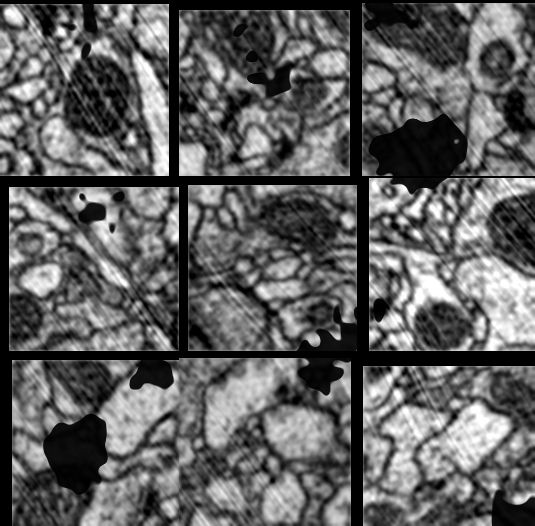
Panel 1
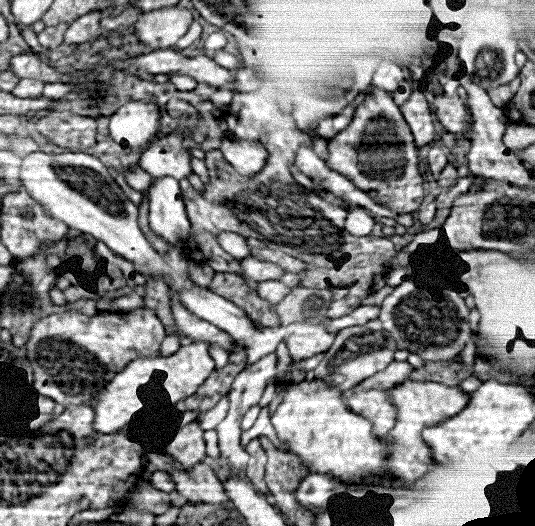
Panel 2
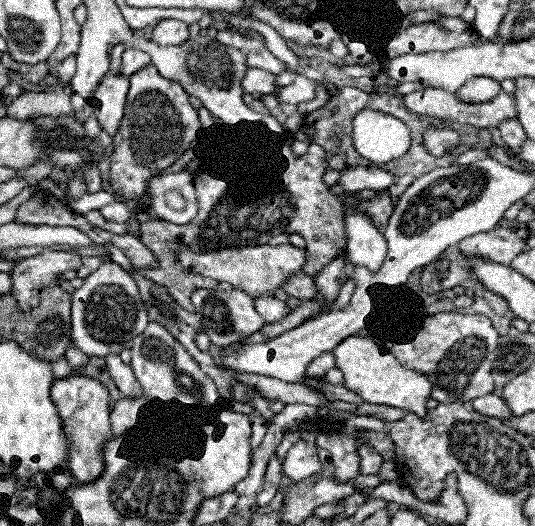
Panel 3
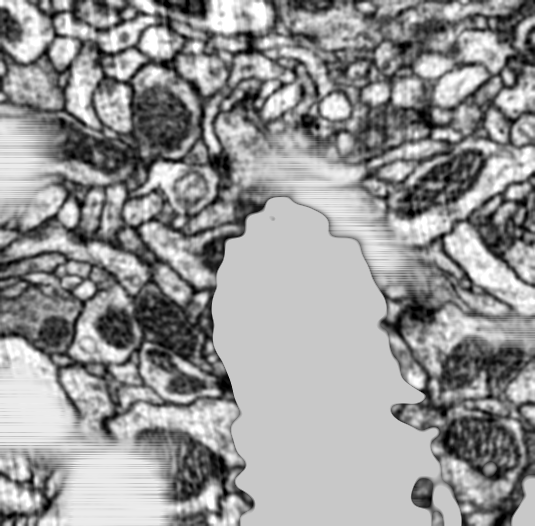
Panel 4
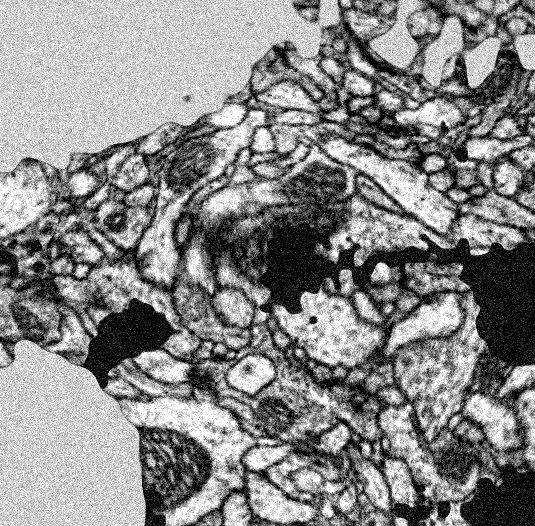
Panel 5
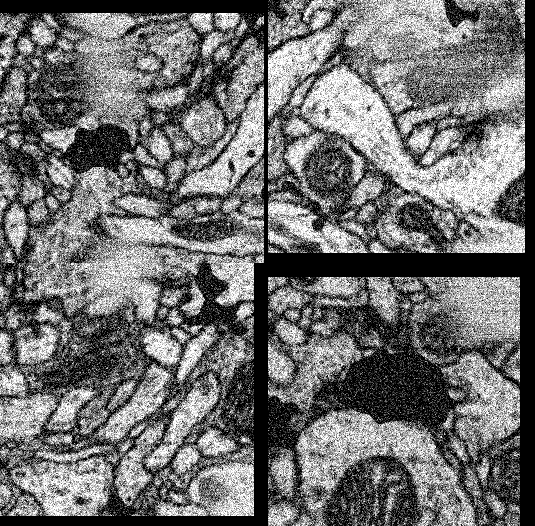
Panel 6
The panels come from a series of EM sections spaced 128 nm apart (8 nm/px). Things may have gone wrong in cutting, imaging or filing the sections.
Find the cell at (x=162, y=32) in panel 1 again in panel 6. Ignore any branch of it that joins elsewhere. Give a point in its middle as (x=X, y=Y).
(x=200, y=120)

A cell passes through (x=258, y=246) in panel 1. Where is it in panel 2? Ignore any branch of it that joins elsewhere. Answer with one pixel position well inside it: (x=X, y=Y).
(x=294, y=224)

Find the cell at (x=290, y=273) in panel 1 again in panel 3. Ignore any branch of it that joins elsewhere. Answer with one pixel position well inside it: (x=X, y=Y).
(x=304, y=287)

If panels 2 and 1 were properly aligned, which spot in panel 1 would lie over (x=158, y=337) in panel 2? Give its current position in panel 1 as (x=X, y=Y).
(x=142, y=344)

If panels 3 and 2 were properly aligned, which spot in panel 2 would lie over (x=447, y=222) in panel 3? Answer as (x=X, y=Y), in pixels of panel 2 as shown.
(x=82, y=205)

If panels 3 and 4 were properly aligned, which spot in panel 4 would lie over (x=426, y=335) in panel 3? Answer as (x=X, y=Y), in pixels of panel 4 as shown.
(x=429, y=323)

